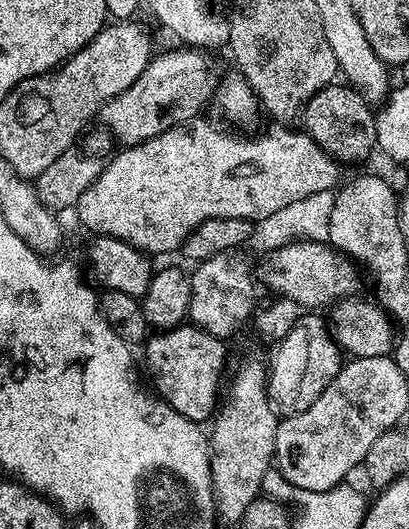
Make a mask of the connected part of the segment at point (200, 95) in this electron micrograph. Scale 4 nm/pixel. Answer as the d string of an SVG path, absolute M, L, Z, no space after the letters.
M178 45L175 51L155 54L128 89L109 99L100 112L100 123L122 147L135 147L181 123L203 114L202 106L214 98L214 63L205 50Z

